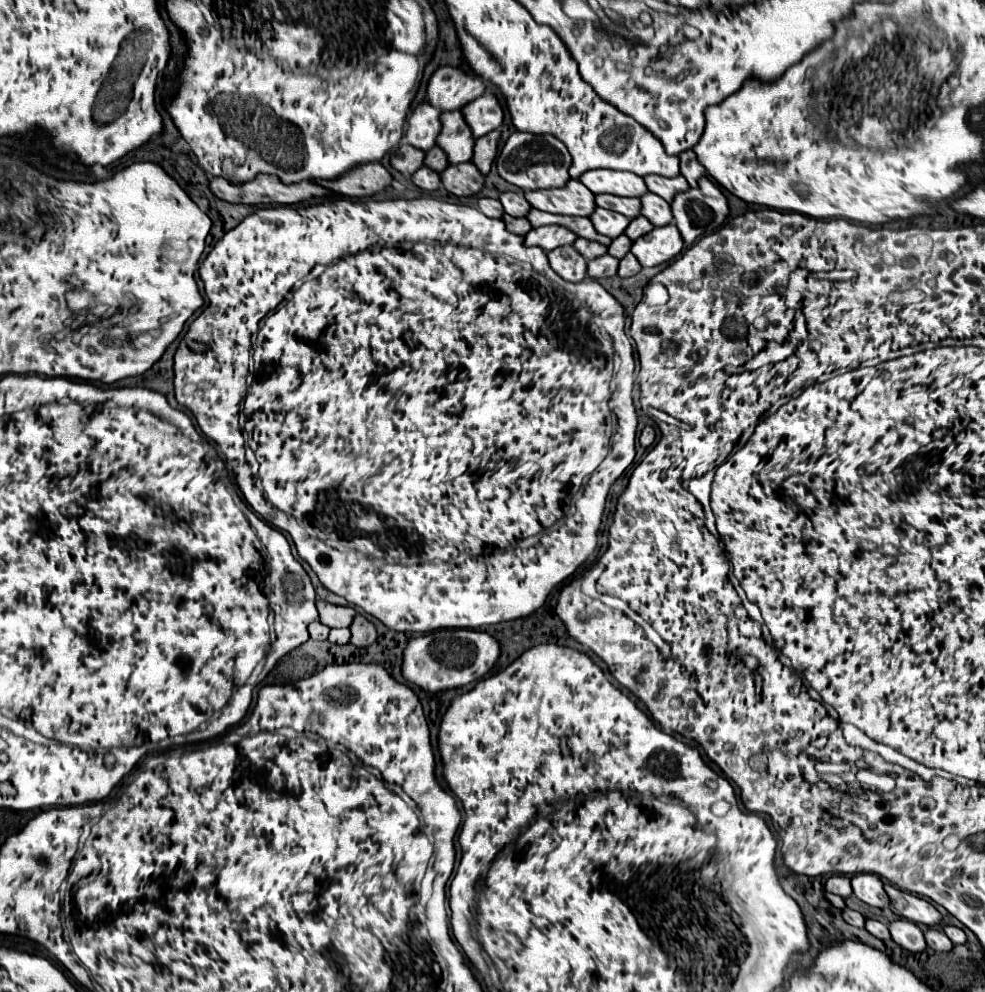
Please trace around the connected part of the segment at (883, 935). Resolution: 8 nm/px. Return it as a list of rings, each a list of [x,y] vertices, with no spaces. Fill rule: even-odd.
[[[867,920],[865,928],[867,928],[875,938],[881,938],[881,940],[885,940],[885,942],[891,940],[891,934],[889,934],[887,924],[883,924],[883,922],[879,922],[879,920]]]

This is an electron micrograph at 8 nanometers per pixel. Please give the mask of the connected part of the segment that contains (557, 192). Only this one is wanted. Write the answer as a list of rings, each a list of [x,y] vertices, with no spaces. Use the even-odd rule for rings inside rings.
[[[569,180],[563,188],[525,192],[525,198],[533,208],[551,214],[589,216],[595,210],[593,192],[579,180]]]

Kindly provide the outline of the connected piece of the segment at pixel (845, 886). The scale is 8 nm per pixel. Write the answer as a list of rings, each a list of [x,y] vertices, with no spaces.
[[[831,876],[825,882],[825,890],[833,892],[833,894],[839,894],[841,898],[849,898],[853,894],[853,890],[851,890],[851,878],[849,876]]]

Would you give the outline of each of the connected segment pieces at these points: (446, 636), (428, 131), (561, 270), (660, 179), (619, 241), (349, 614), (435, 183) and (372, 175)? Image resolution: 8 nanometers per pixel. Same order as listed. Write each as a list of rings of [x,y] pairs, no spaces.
[[[435,630],[431,634],[413,638],[403,652],[403,676],[407,682],[425,692],[441,692],[449,688],[467,686],[481,680],[497,662],[499,644],[493,636],[479,630]]]
[[[419,104],[413,114],[407,120],[407,134],[405,140],[407,144],[419,148],[419,150],[429,150],[435,146],[435,138],[441,132],[441,122],[439,122],[439,110],[431,108],[429,104]]]
[[[559,246],[547,252],[551,268],[567,282],[581,282],[587,276],[587,260],[573,246]]]
[[[651,174],[651,176],[645,176],[643,180],[645,180],[649,192],[655,192],[657,196],[661,196],[661,198],[667,200],[667,202],[671,202],[677,192],[689,190],[689,184],[687,184],[687,180],[685,180],[683,176],[665,178],[665,176],[655,176],[655,174]]]
[[[621,234],[621,236],[617,236],[617,238],[611,242],[607,254],[611,254],[613,258],[619,258],[619,260],[621,260],[621,258],[629,252],[629,248],[631,248],[631,240],[629,240],[625,234]]]
[[[323,600],[317,602],[317,610],[319,622],[329,628],[347,628],[355,616],[355,610],[351,606],[335,606]]]
[[[425,166],[419,168],[413,176],[411,176],[411,182],[415,186],[419,186],[421,190],[437,190],[441,186],[441,180],[439,180],[439,174],[433,172],[433,170],[427,170]]]
[[[369,162],[367,166],[355,166],[351,174],[343,174],[343,178],[335,178],[335,182],[317,182],[317,184],[349,198],[369,198],[387,188],[391,180],[393,178],[379,162]]]

